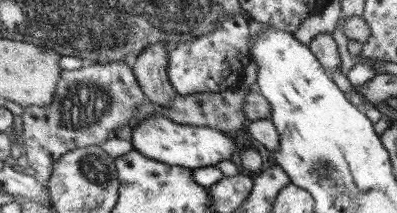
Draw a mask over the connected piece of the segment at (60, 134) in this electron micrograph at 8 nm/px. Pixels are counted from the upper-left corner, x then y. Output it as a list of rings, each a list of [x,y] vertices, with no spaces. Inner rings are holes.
[[[123,60],[108,63],[85,62],[75,70],[61,70],[59,78],[55,82],[55,93],[49,107],[38,108],[27,106],[23,108],[21,116],[21,139],[23,139],[23,150],[25,160],[31,169],[35,171],[32,175],[41,188],[48,192],[47,180],[51,175],[54,163],[66,152],[73,149],[98,145],[105,140],[119,137],[124,129],[124,123],[133,115],[135,106],[142,104],[145,97],[141,88],[133,76],[132,70],[123,63]]]

